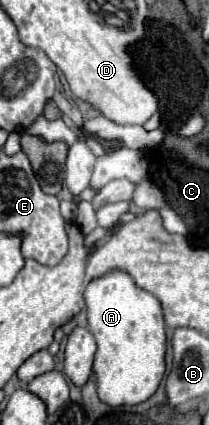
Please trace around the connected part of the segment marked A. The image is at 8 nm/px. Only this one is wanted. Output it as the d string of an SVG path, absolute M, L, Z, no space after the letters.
M111 271L93 279L85 289L89 331L97 339L93 373L99 399L109 407L139 405L153 397L165 375L167 335L161 303L139 289L125 271Z

